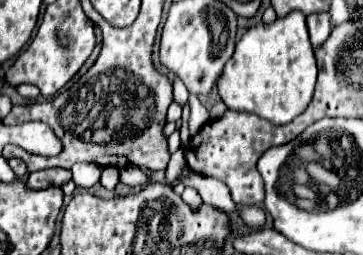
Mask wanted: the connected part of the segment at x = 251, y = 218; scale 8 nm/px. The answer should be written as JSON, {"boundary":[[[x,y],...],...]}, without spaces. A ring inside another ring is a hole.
{"boundary":[[[244,207],[244,209],[240,209],[240,217],[252,229],[260,229],[266,223],[266,215],[264,215],[264,211],[260,207]]]}

